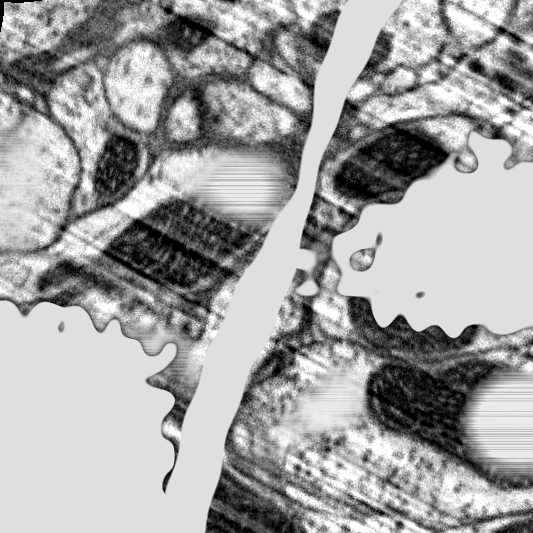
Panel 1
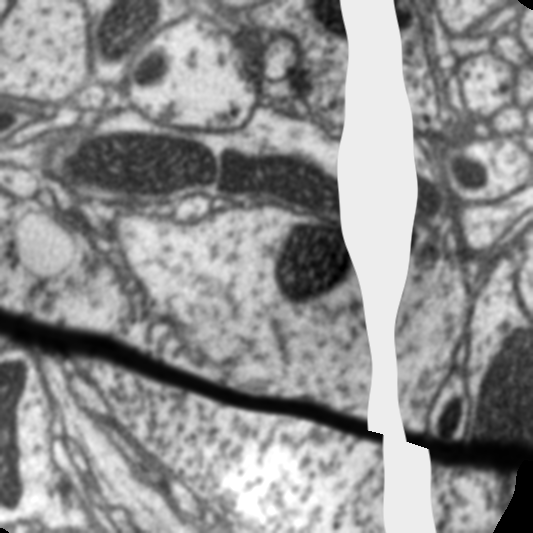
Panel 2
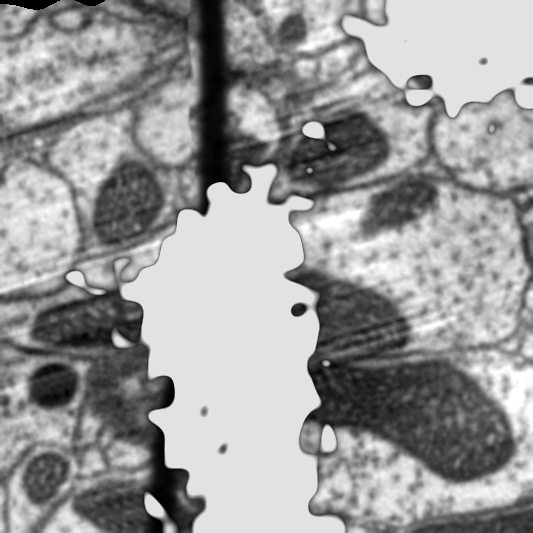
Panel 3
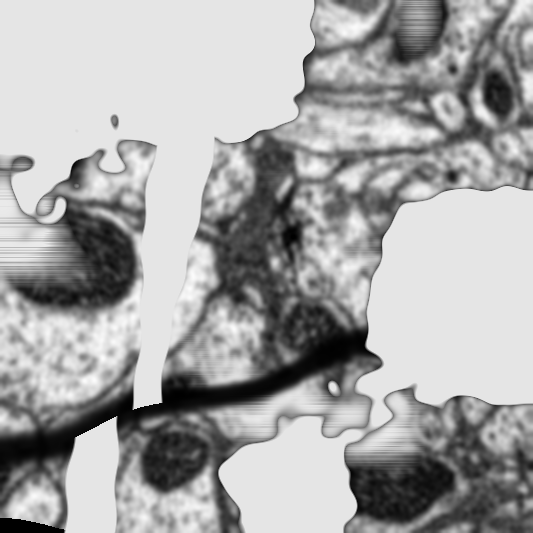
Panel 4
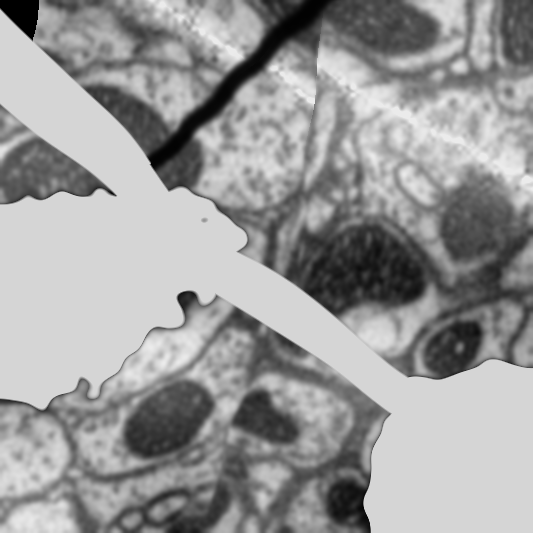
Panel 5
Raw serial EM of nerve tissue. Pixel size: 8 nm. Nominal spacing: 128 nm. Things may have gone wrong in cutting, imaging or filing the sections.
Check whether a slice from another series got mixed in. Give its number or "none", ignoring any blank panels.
none

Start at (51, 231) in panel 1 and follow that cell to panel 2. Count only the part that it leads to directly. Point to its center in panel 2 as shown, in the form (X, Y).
(41, 54)

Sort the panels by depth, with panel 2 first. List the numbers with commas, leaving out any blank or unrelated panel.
2, 3, 1, 5, 4

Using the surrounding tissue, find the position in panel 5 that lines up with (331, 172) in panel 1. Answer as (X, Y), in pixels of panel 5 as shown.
(206, 419)

